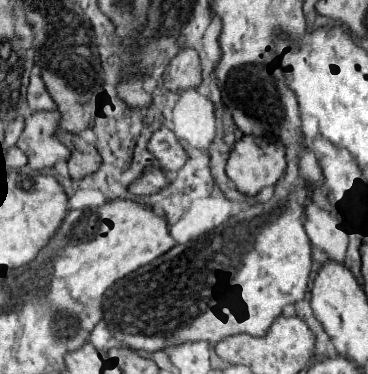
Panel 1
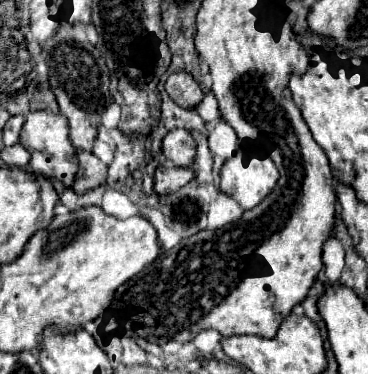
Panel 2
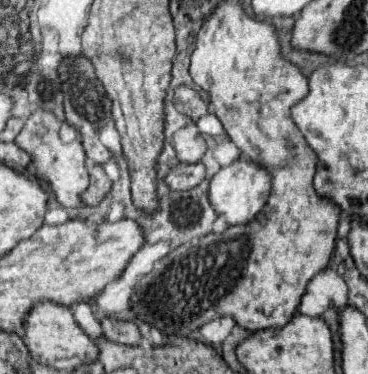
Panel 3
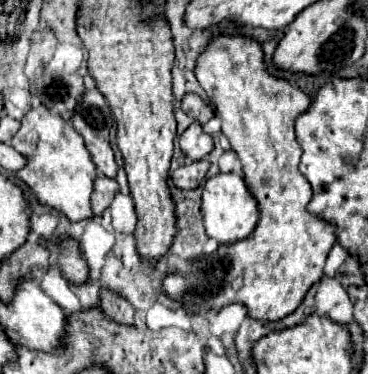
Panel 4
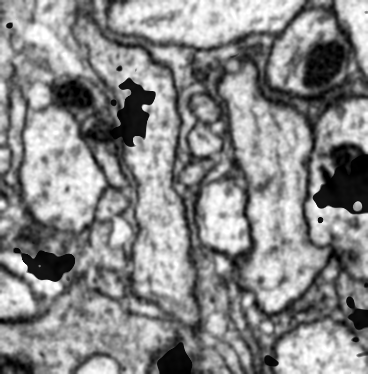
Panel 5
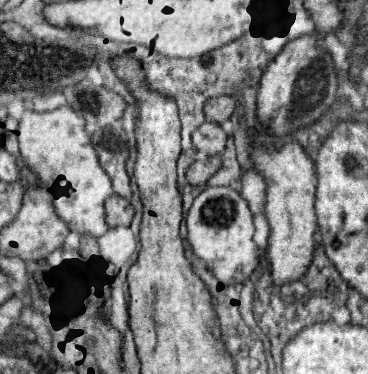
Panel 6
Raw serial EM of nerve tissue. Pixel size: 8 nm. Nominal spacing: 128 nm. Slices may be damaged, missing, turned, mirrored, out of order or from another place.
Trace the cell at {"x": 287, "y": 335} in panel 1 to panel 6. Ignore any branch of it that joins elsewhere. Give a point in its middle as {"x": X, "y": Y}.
{"x": 342, "y": 364}

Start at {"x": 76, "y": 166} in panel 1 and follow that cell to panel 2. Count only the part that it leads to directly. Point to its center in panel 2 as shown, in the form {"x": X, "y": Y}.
{"x": 92, "y": 173}

